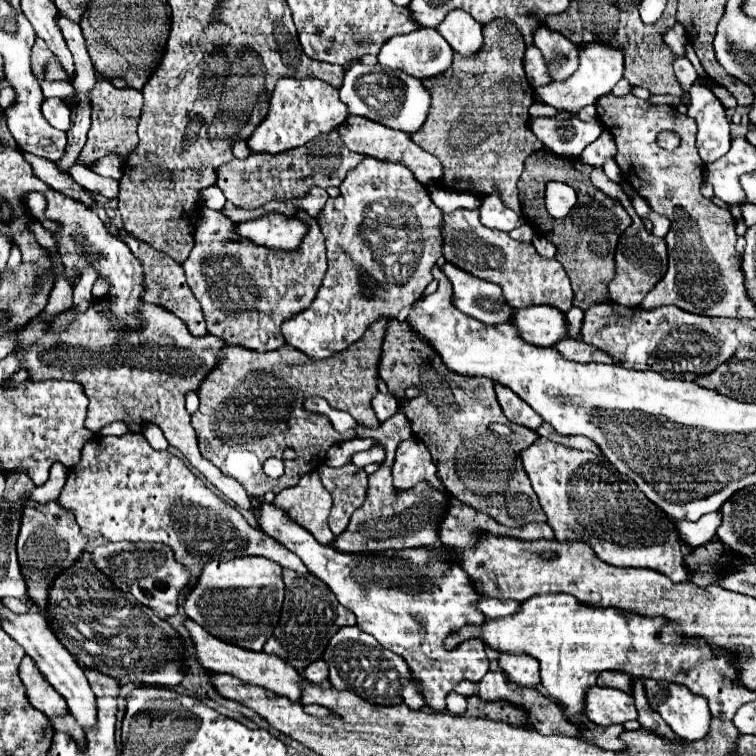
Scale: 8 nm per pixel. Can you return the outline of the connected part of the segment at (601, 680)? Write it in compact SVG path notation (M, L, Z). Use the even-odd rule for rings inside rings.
M606 671L606 673L600 673L596 685L602 685L602 687L614 687L614 689L620 689L620 691L626 691L630 693L630 683L632 683L632 677L626 675L626 673L616 673L616 671Z

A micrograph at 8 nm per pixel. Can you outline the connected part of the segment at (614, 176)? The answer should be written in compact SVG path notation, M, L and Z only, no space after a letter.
M607 160L602 168L606 176L612 181L619 183L622 180L622 171L615 160Z

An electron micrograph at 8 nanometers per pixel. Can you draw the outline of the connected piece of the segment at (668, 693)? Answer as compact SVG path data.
M644 681L650 705L660 713L660 717L672 727L678 737L686 741L702 739L710 727L708 701L692 693L686 685L668 681Z

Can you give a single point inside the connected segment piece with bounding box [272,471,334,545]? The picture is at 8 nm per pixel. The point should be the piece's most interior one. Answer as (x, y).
(308, 503)

